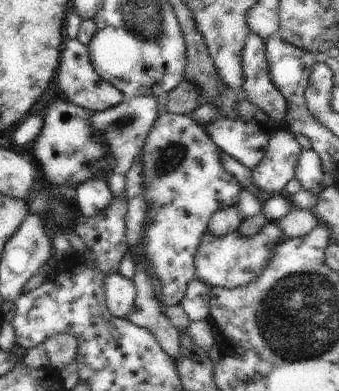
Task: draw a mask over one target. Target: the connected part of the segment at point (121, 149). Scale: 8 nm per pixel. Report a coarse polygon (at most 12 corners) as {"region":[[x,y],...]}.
{"region":[[158,97],[125,98],[90,124],[114,156],[113,198],[159,117]]}

